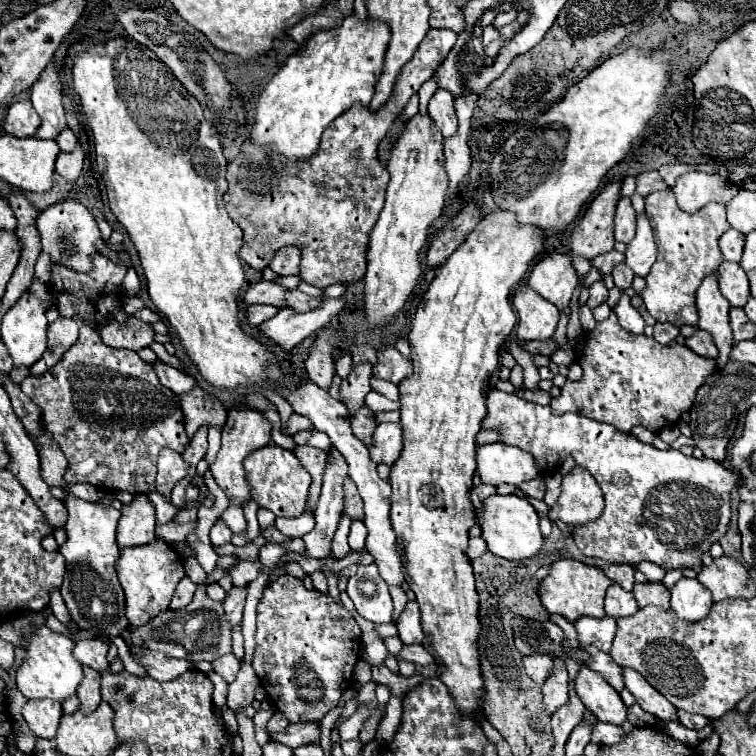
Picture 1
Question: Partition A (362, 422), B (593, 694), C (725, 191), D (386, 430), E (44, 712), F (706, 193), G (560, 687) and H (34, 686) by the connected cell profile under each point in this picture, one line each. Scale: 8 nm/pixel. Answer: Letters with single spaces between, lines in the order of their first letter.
A
B
C F
D
E
G
H

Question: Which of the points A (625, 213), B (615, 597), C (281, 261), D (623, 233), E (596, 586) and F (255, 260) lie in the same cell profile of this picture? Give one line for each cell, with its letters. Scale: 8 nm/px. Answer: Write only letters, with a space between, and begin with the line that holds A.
A D
B
C
E
F

